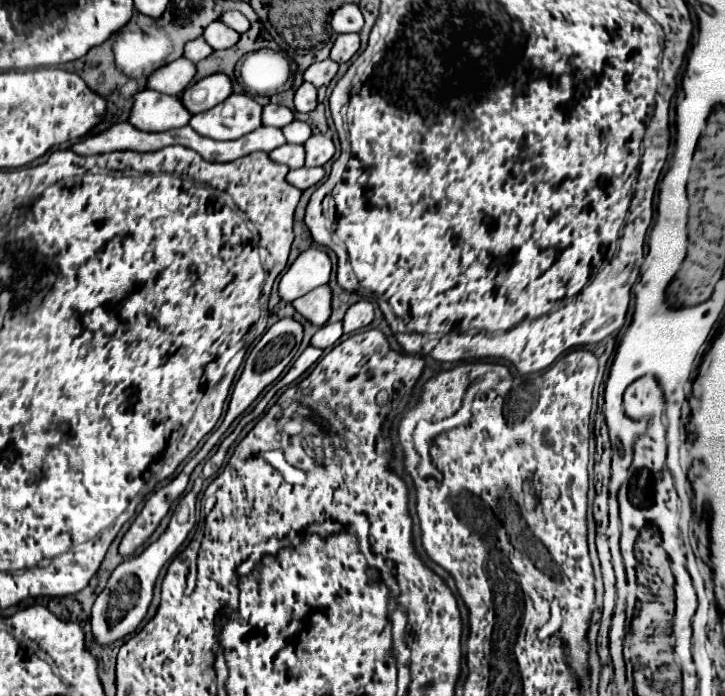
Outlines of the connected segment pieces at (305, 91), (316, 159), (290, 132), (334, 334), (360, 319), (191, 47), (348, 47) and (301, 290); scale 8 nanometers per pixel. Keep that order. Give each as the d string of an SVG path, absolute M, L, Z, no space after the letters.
M302 83L294 93L294 107L298 113L310 113L316 107L316 87L312 83Z
M312 135L304 143L304 149L306 149L306 167L324 165L334 155L334 143L330 135Z
M302 121L288 123L286 127L282 127L282 133L284 133L288 143L304 143L312 135L308 123L302 123Z
M328 323L328 325L322 325L322 327L314 333L310 345L318 347L318 349L328 349L328 347L332 347L340 337L342 337L342 323Z
M358 301L354 303L346 315L344 315L344 333L354 333L358 329L364 329L366 325L370 325L370 321L374 319L374 307L368 301Z
M204 37L200 39L194 39L194 41L188 41L186 47L184 47L184 57L190 59L192 63L198 63L202 59L206 59L214 49L204 41Z
M358 33L338 35L338 39L334 41L334 47L330 51L330 59L336 63L348 61L358 49L360 49L360 35Z
M306 249L282 275L278 293L284 301L292 303L294 299L310 293L316 287L322 287L330 279L330 259L322 249Z

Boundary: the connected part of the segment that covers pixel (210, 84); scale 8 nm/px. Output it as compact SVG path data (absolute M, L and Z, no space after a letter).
M214 73L190 85L182 93L182 105L192 113L204 113L222 103L232 93L232 83L224 73Z

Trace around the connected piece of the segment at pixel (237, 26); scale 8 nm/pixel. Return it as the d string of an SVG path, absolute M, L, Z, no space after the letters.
M226 11L226 13L220 17L220 21L222 21L224 25L232 27L232 29L238 31L238 33L244 33L244 31L250 27L250 21L248 21L240 11Z

